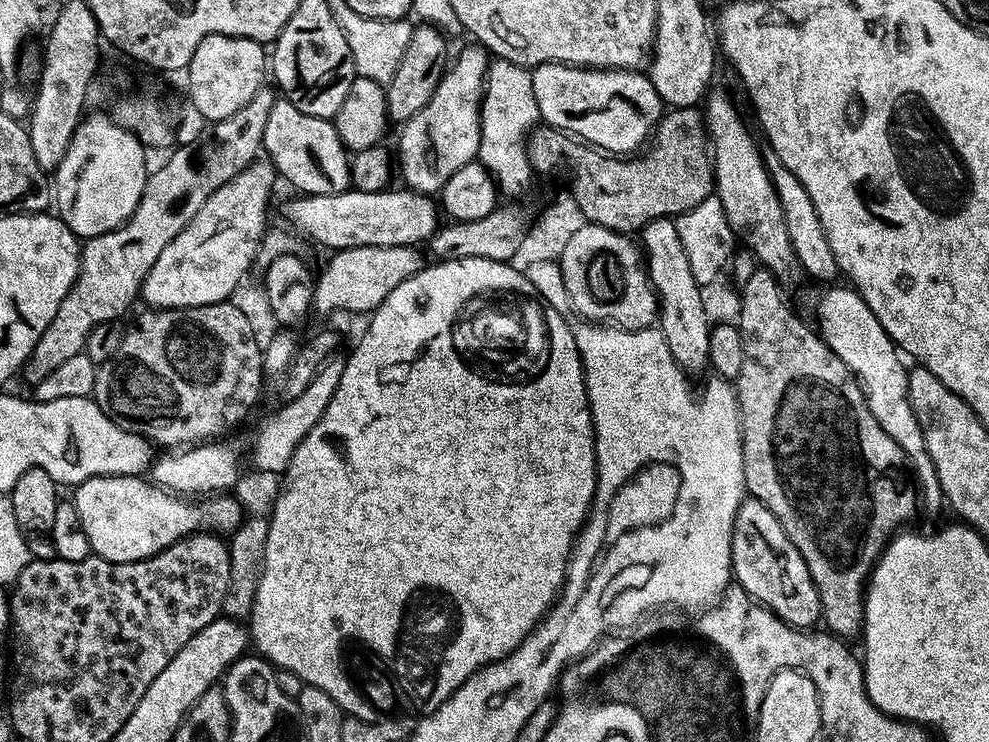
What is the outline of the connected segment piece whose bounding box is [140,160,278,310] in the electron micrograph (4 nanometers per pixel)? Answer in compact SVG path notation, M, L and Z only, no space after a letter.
M255 160L228 184L218 186L202 210L158 254L158 262L150 266L140 296L149 309L193 308L207 304L223 304L258 260L260 245L266 234L266 218L270 190L277 179L275 165L268 160Z

